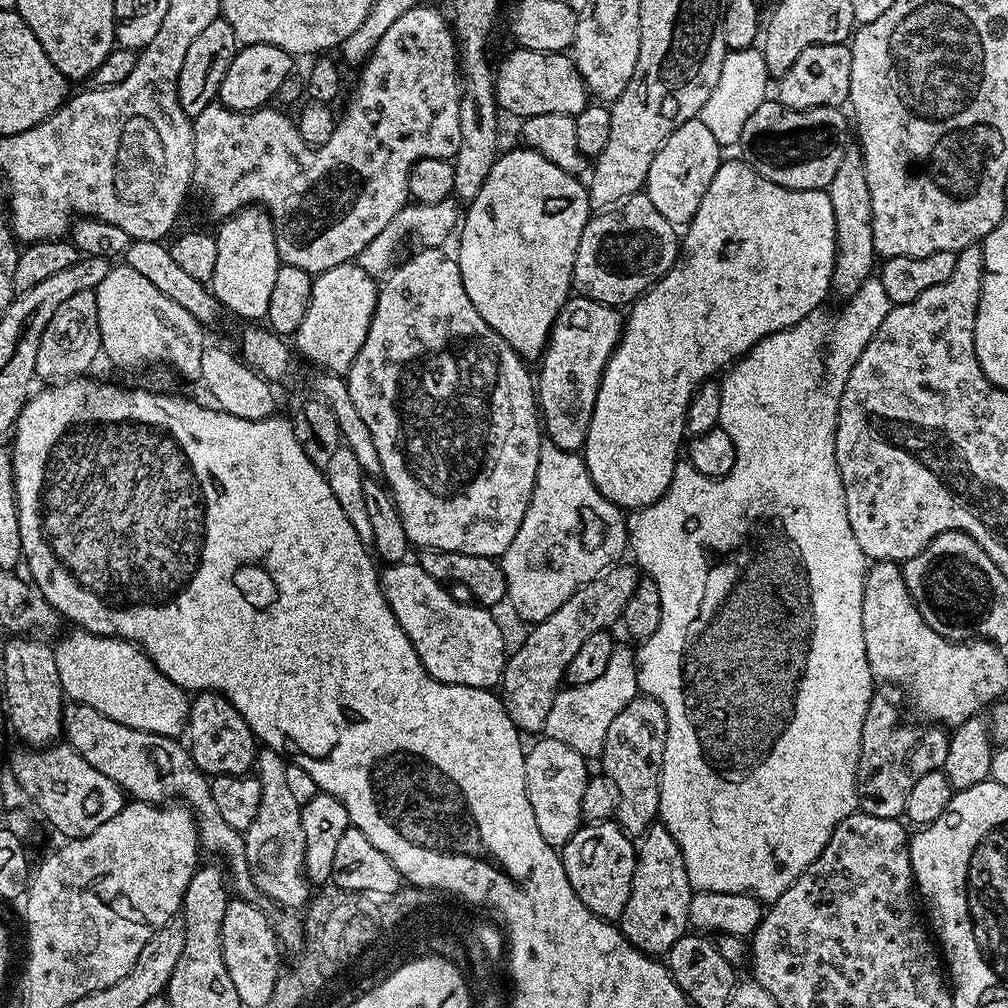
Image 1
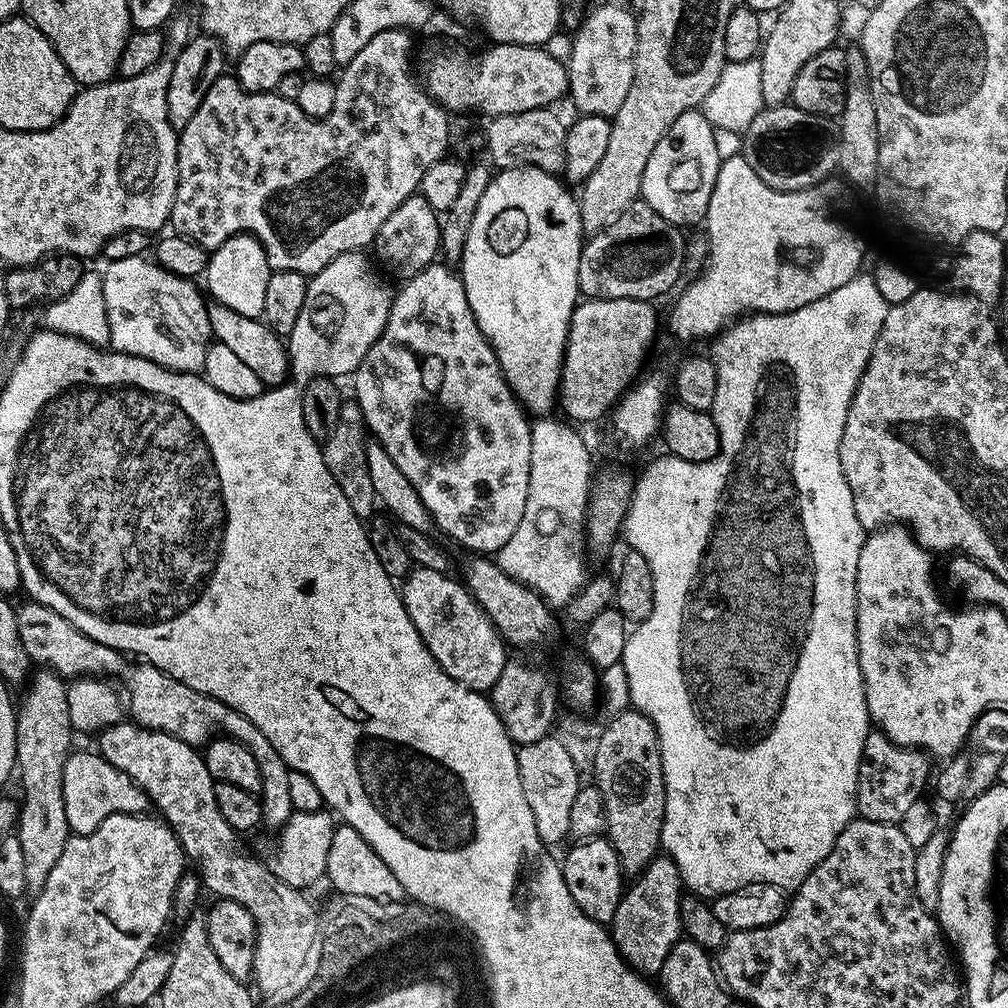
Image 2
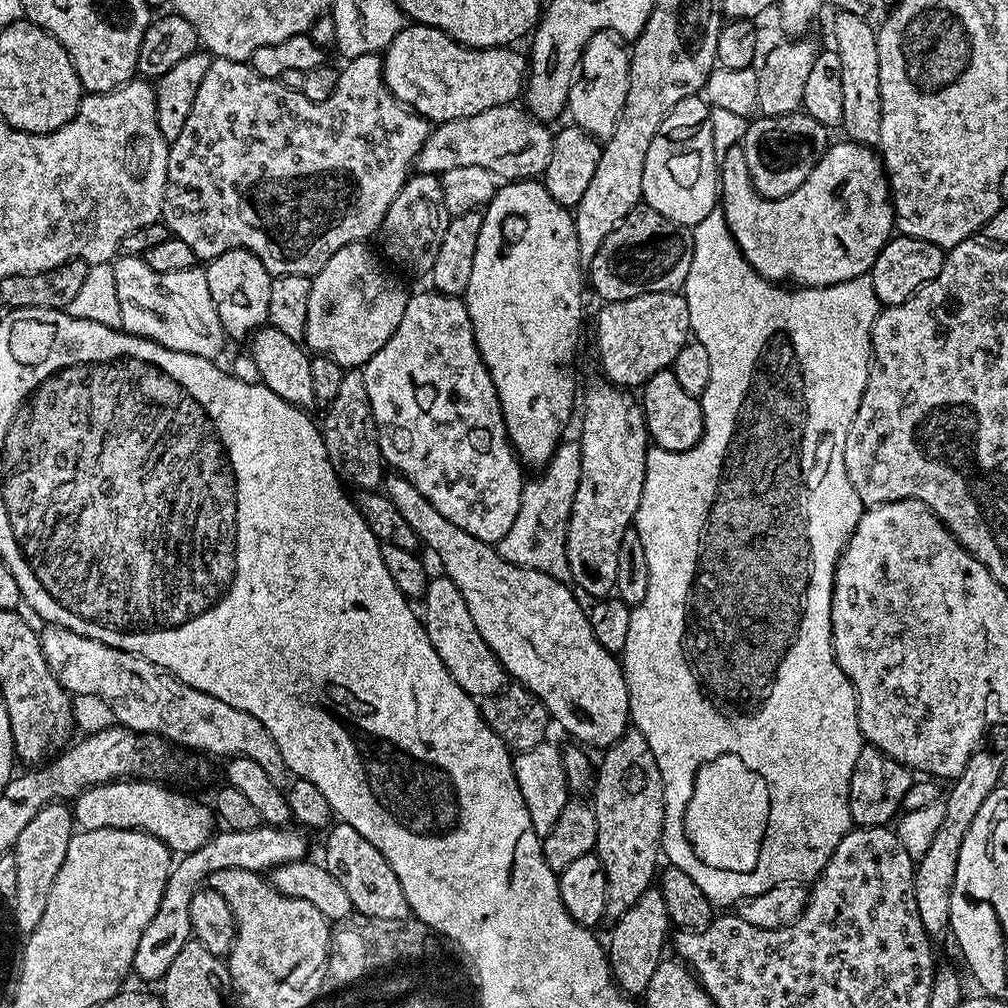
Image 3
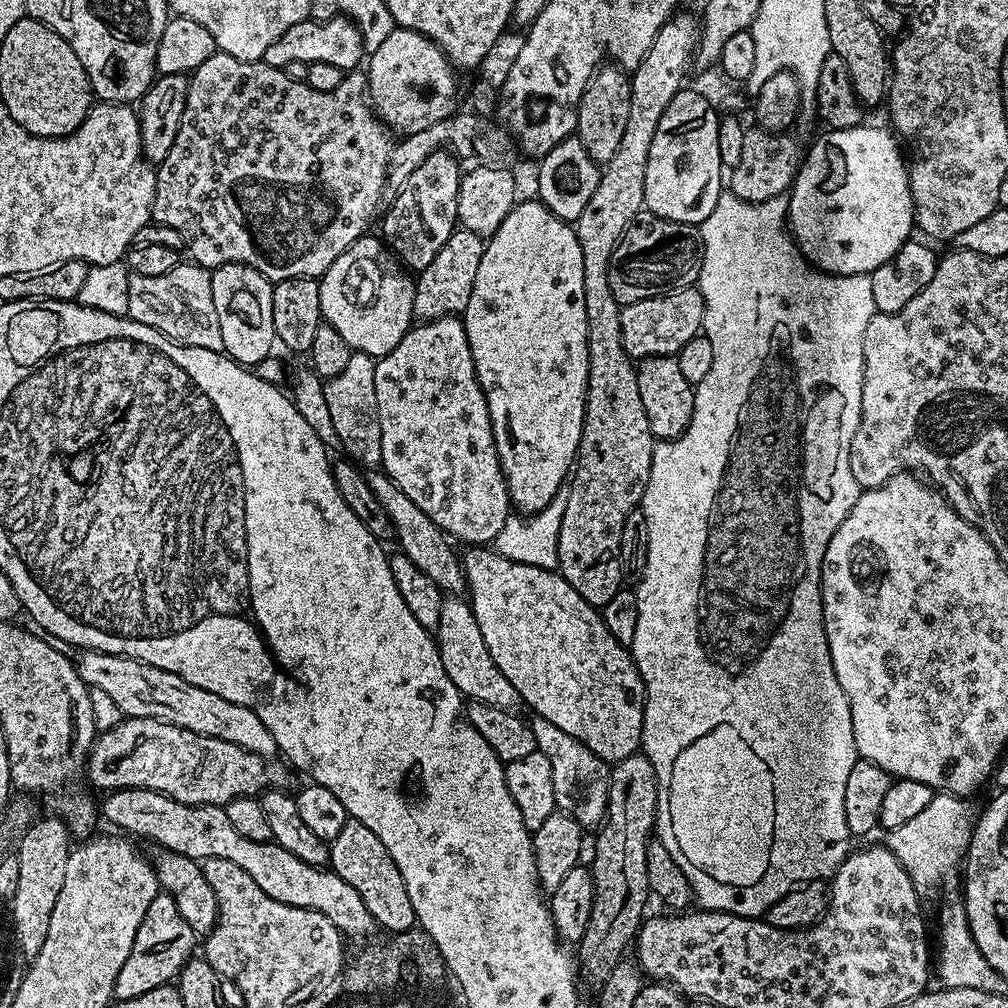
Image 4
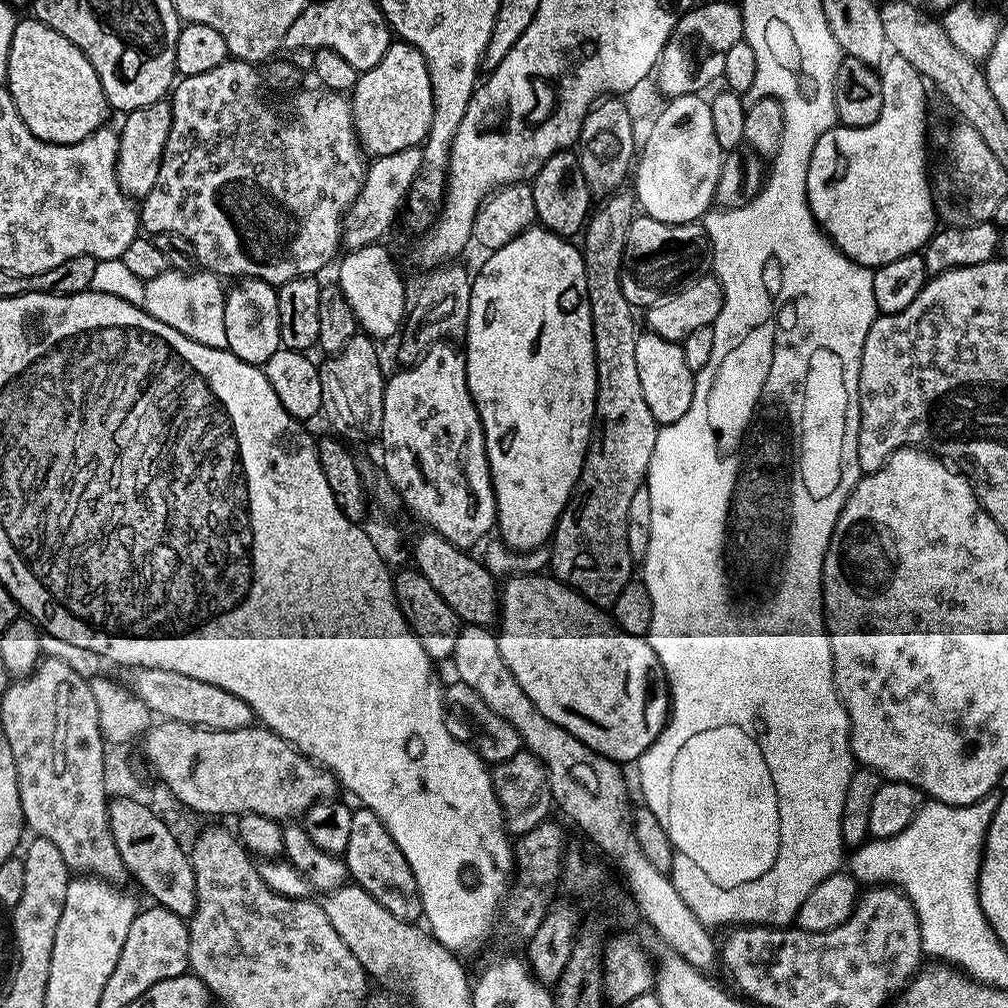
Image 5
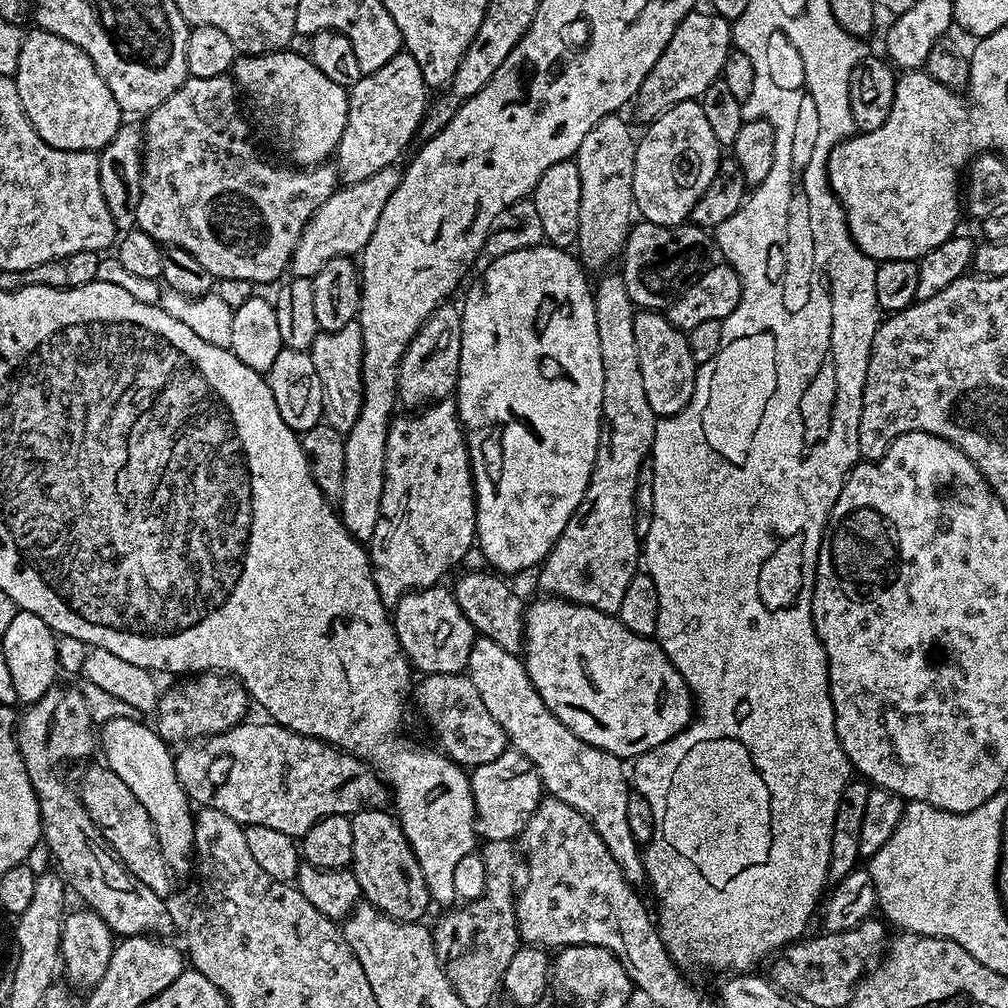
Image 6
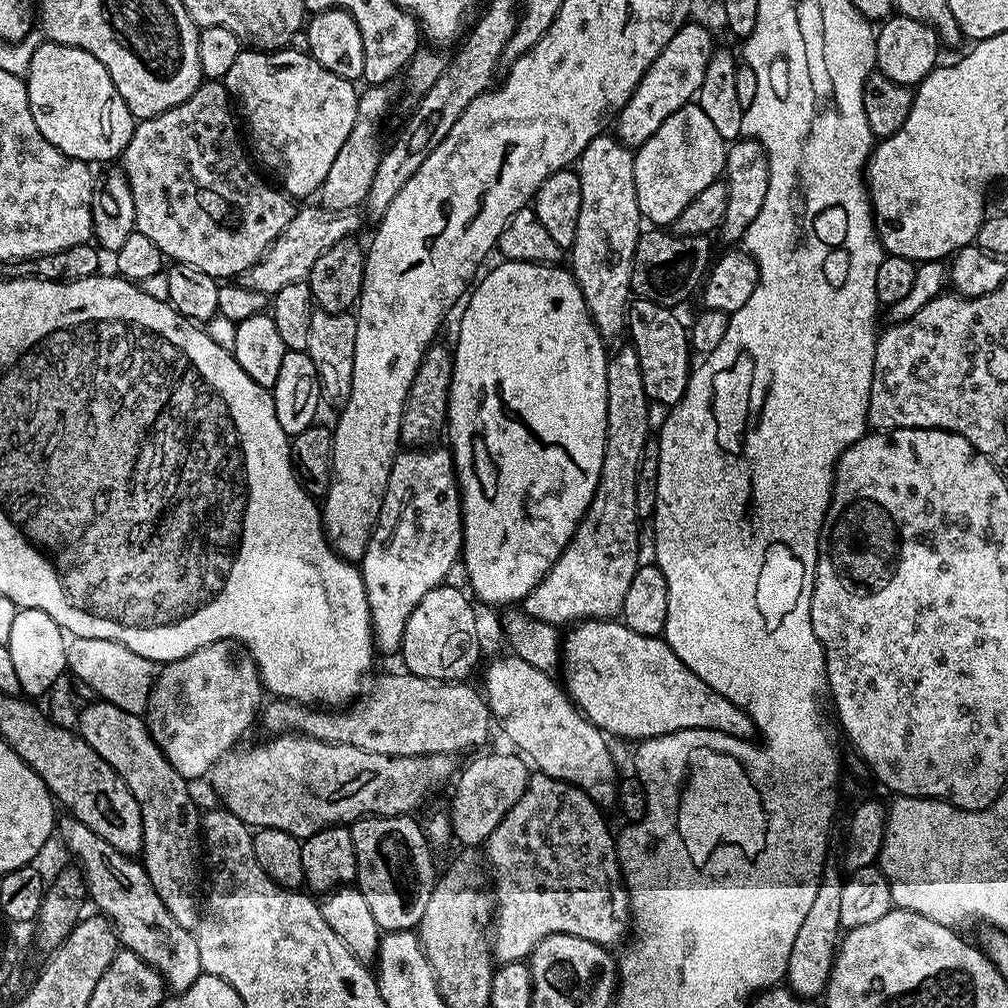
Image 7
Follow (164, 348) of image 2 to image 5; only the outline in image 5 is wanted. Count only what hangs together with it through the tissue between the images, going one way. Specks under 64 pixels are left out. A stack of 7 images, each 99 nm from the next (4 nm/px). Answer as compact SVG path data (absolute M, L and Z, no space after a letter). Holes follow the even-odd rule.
M207 270L173 271L158 274L158 278L144 281L143 309L149 312L158 322L166 322L166 326L174 326L178 334L186 334L194 342L202 342L202 346L221 347L226 326L226 306L224 298L226 288L221 277Z

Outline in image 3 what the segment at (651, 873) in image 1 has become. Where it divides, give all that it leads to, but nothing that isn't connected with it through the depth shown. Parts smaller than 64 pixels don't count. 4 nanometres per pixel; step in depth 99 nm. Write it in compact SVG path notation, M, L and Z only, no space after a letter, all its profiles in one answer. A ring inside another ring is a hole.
M653 886L622 914L612 928L608 940L606 936L606 951L608 954L608 965L612 971L612 981L625 996L633 998L643 997L644 992L650 986L650 978L654 970L658 970L661 960L665 959L664 943L669 943L670 921L663 902L659 887Z

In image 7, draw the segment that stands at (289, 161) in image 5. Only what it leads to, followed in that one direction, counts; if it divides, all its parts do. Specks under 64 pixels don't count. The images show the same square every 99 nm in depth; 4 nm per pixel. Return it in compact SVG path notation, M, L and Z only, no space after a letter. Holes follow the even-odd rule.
M204 82L201 83L197 92L190 94L190 98L186 98L186 102L182 102L162 114L151 116L148 120L140 120L133 127L130 142L125 146L122 153L122 161L124 160L122 171L128 180L130 190L134 194L136 231L146 234L146 238L150 238L150 242L154 242L154 246L158 246L158 250L169 261L178 264L188 264L190 267L196 267L198 270L202 270L215 278L243 277L244 272L250 270L250 266L254 266L262 259L267 248L278 238L278 234L282 234L282 230L286 230L286 226L290 226L290 222L296 217L298 211L297 205L292 205L295 204L293 197L279 187L276 187L277 189L271 188L252 169L251 162L244 157L244 148L240 145L240 132L236 129L235 119L237 120L234 115L234 104L223 83Z

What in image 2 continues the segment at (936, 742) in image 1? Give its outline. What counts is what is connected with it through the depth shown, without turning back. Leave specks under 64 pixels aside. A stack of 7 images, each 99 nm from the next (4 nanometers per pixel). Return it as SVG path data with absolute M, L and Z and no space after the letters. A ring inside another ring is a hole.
M879 730L869 731L866 742L862 746L860 773L856 779L856 811L859 819L883 824L899 824L906 810L910 810L910 806L914 806L914 802L925 795L924 787L927 784L929 787L928 763L930 760L925 753L915 748L904 748L901 744L895 744L889 736Z

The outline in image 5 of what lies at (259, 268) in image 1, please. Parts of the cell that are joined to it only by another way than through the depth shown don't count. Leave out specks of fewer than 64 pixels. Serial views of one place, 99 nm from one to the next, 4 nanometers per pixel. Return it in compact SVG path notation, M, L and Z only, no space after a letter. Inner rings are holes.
M240 278L233 288L227 289L224 305L226 306L226 326L223 343L229 352L247 364L263 366L282 345L278 330L278 298L276 288L264 280Z

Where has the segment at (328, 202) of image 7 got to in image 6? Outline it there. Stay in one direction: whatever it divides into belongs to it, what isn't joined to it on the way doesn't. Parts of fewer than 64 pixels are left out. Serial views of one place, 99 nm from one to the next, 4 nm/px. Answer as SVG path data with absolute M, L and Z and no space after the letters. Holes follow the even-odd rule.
M402 50L394 58L390 58L390 62L382 66L382 70L361 75L359 82L349 91L346 130L342 130L342 138L334 153L334 166L339 179L344 184L357 184L370 178L370 174L378 174L378 170L393 167L397 163L396 159L407 150L408 143L417 139L429 103L430 89L424 83L424 75L418 62L414 62L407 50Z

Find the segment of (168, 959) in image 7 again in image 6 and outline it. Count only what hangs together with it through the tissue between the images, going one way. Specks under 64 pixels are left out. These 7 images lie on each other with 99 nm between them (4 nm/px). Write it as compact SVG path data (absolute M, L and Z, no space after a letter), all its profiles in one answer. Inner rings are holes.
M53 686L49 691L38 698L32 704L23 709L25 711L18 716L18 723L14 728L16 745L20 751L22 762L26 766L26 774L30 778L30 786L34 786L34 794L38 798L38 810L40 811L40 835L43 843L48 843L48 848L52 851L52 856L56 859L55 867L61 876L64 877L65 885L72 888L85 900L87 907L93 912L97 912L106 922L106 926L117 937L142 936L151 934L157 938L171 937L172 932L172 912L168 909L168 900L165 897L154 894L150 886L138 882L130 870L120 860L120 857L112 851L111 846L106 842L106 838L96 828L94 818L82 806L79 791L70 781L64 777L64 767L72 764L75 760L87 761L88 755L94 748L94 721L90 710L84 701L84 695L80 693L79 687L60 688Z

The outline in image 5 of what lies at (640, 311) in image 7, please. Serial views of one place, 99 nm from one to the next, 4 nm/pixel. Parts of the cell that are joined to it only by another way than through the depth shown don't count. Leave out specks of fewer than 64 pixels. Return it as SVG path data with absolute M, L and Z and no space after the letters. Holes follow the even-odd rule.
M644 330L637 335L634 342L634 359L638 366L642 398L646 398L646 406L650 406L650 414L654 414L657 425L678 422L678 418L682 418L682 414L690 410L690 402L694 402L696 385L696 373L690 370L690 366L686 366L686 354L682 354L682 343Z

